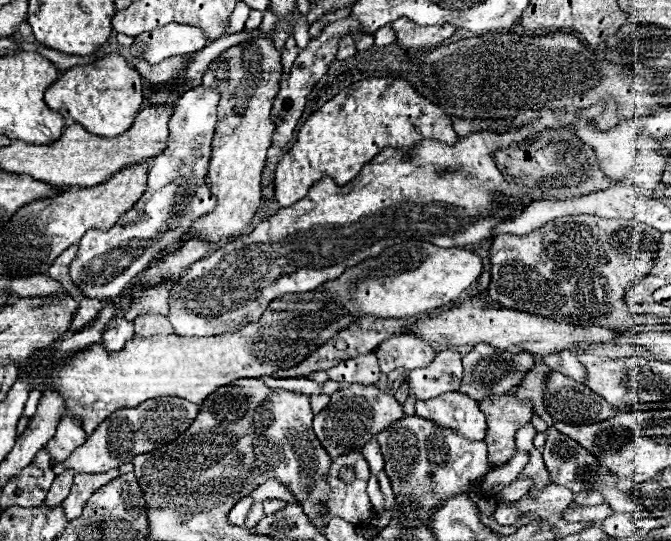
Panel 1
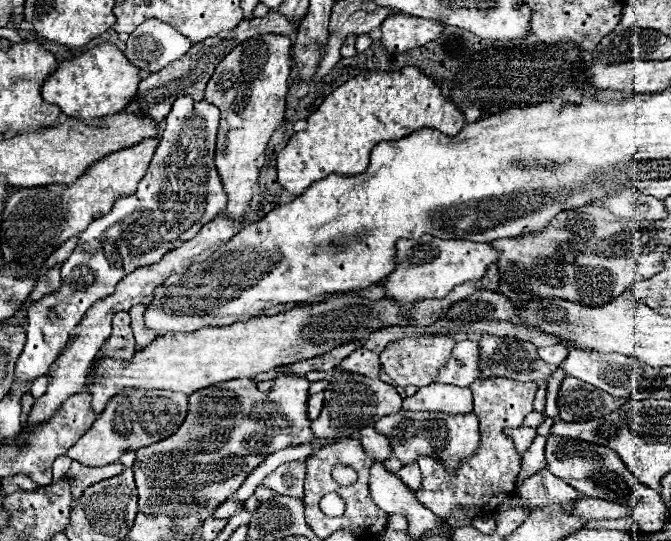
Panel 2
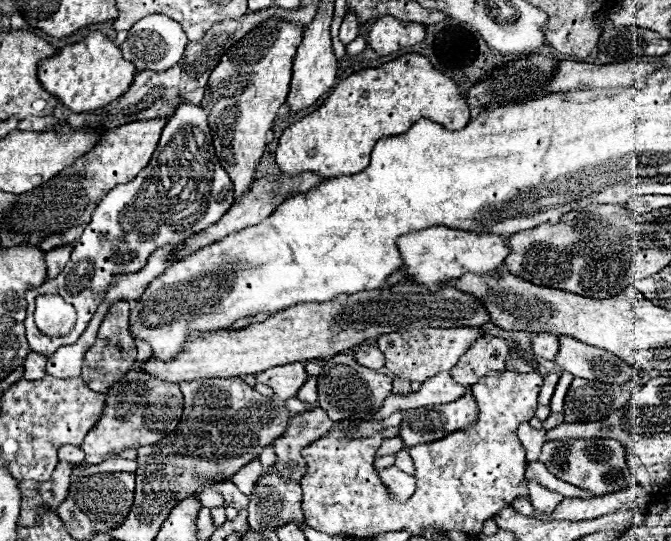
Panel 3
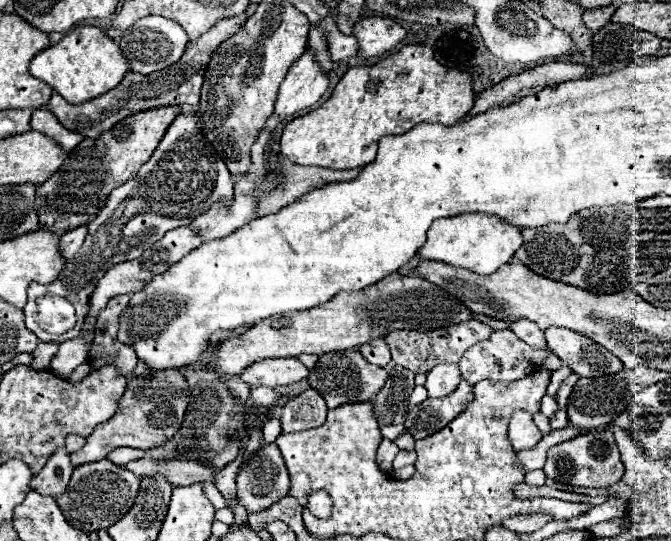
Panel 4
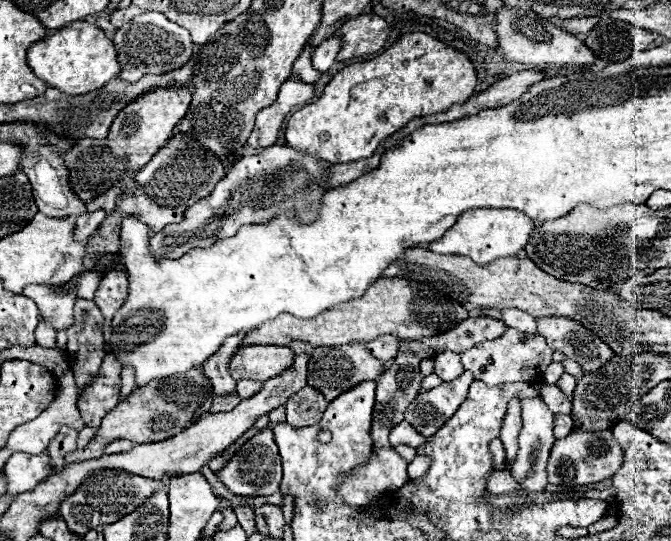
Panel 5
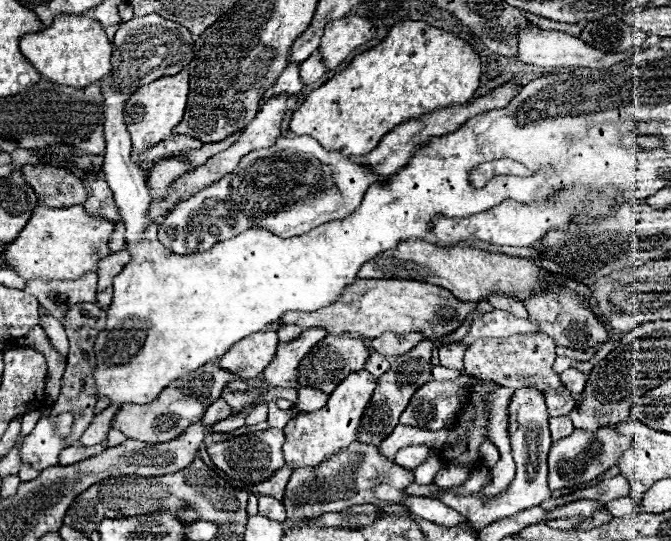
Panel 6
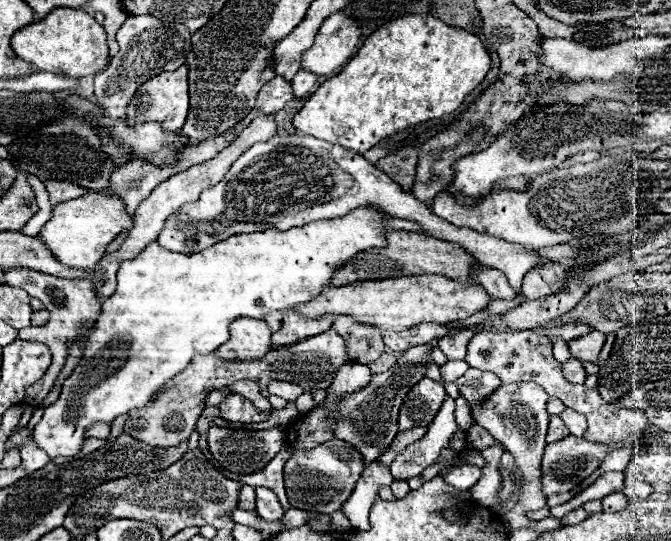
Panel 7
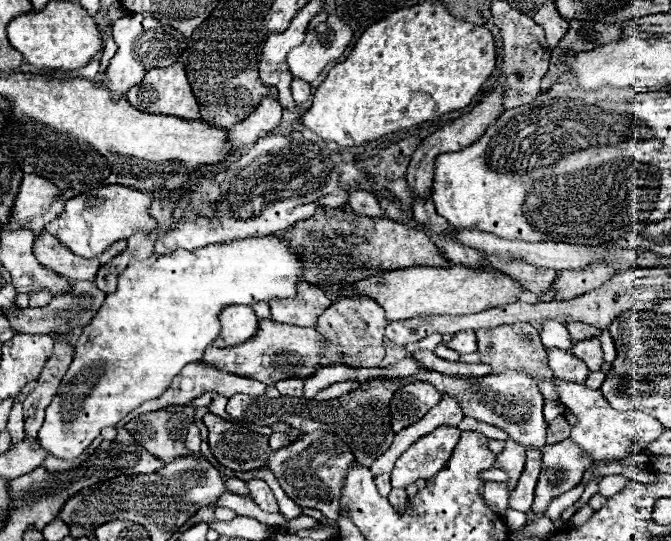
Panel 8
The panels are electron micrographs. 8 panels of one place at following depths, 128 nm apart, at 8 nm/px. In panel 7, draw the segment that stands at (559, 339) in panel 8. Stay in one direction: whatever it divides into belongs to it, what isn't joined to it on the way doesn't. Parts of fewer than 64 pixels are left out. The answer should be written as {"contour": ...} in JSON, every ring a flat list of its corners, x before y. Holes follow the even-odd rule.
{"contour":[[552,340,552,346,554,346,554,358,562,364,570,358,570,350,568,350,568,344,562,342,562,340]]}

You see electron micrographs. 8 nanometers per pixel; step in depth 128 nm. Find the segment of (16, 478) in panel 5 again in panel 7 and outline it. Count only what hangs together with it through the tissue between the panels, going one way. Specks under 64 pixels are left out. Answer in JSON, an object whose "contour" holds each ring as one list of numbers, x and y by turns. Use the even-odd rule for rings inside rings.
{"contour":[[364,206,342,218,318,220,286,232,268,228,264,232,236,234,196,254,170,252,158,246,158,242,152,242,138,258,120,264,118,288,102,302,100,318,90,330,78,368,64,380,58,400,44,410,44,418,34,428,36,444,46,450,50,458,78,454,86,442,84,434,92,424,110,424,114,418,146,406,170,378,188,368,196,354,210,354,224,344,230,338,228,326,234,318,264,318,270,312,310,302,344,262,366,248,386,246,384,230,380,210]]}

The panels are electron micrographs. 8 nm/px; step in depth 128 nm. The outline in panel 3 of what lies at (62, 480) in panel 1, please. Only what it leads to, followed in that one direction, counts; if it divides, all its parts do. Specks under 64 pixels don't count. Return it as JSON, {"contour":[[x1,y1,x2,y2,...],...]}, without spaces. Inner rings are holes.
{"contour":[[66,444,62,448,58,448,58,458,60,460,66,460,70,464,78,464,84,460,84,452,78,448,78,446,72,446,72,444]]}

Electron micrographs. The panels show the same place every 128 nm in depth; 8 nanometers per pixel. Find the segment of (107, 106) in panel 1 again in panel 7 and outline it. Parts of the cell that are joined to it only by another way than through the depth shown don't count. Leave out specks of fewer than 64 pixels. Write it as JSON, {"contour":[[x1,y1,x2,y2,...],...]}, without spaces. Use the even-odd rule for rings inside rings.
{"contour":[[54,8,40,22,20,28,12,36,14,52,40,72,52,72,70,78,98,74,108,64,108,46,104,28,80,8]]}

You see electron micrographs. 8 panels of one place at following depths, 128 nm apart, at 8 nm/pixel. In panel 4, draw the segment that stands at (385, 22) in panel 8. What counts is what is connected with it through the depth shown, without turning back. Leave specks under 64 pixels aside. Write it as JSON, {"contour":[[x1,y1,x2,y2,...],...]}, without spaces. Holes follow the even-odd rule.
{"contour":[[410,44,374,66,350,68,320,108,286,124,280,152,290,162,302,166,328,166,332,170,360,168,376,158,382,136,404,134,422,122,456,124,472,104,470,74,440,66,430,46]]}

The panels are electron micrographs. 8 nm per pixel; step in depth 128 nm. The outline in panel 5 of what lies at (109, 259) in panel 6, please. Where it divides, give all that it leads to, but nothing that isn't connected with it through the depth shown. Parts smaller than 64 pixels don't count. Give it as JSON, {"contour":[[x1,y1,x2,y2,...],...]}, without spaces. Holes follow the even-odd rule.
{"contour":[[110,270,102,276,100,286,96,290,96,296,94,296,94,302,102,310,108,324,112,322,112,316,116,314,116,310,122,306,122,302,126,298,126,288,128,288,126,272]]}

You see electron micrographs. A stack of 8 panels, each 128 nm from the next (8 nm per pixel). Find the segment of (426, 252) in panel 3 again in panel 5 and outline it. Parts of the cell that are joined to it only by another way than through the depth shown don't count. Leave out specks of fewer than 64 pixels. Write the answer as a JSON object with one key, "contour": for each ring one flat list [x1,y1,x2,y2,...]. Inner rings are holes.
{"contour":[[506,208,472,210,472,212,464,212,460,220,448,232,444,232,442,238,434,240,428,248,436,254,462,254,462,256,470,256,476,264,488,264,496,258,518,254,528,244,530,232,534,228,536,222,520,210,506,210]]}

